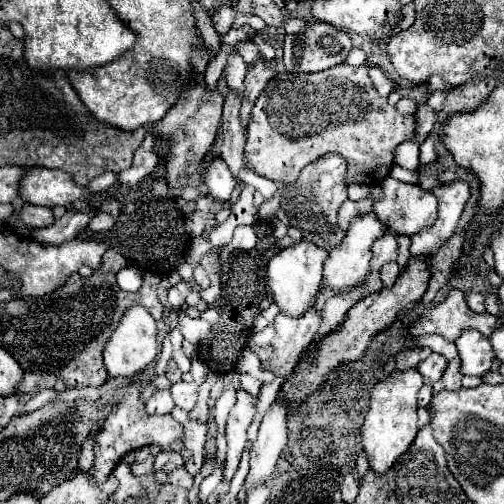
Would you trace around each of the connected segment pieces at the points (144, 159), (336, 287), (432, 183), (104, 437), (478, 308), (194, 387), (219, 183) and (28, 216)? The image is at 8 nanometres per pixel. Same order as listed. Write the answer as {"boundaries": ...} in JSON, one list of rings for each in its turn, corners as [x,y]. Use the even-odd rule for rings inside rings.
{"boundaries":[[[[138,147],[136,153],[134,153],[134,163],[130,169],[122,171],[118,177],[120,177],[120,183],[124,185],[136,185],[140,179],[144,179],[146,175],[150,175],[156,167],[156,151],[148,151],[144,147]]],[[[364,215],[364,217],[358,217],[350,223],[348,231],[346,231],[346,237],[342,239],[342,243],[338,247],[334,247],[328,255],[328,259],[324,261],[324,269],[322,269],[322,277],[324,277],[324,285],[332,289],[332,293],[346,293],[346,291],[352,291],[356,289],[362,279],[368,275],[370,271],[370,257],[372,257],[372,241],[382,237],[386,231],[386,227],[372,215]]],[[[432,161],[432,163],[428,163],[428,165],[424,165],[424,167],[418,167],[416,169],[416,173],[418,173],[418,187],[422,187],[422,189],[428,189],[428,191],[432,191],[434,187],[438,187],[440,185],[440,179],[438,179],[438,169],[440,165],[438,165],[438,161]]],[[[146,383],[142,385],[130,385],[124,393],[124,397],[120,399],[120,403],[112,409],[112,413],[106,417],[104,427],[100,429],[100,433],[94,439],[94,455],[96,455],[96,463],[90,469],[92,475],[96,477],[96,481],[102,483],[102,479],[106,479],[114,467],[118,465],[118,461],[122,461],[122,457],[128,451],[136,451],[144,445],[158,445],[158,447],[170,447],[172,443],[182,443],[184,441],[184,427],[174,421],[170,415],[148,415],[142,401],[140,401],[140,391],[146,387]]],[[[468,293],[466,303],[474,313],[484,313],[484,293]]],[[[196,381],[174,383],[170,387],[170,393],[172,393],[172,399],[174,399],[176,407],[182,407],[184,411],[192,411],[194,405],[196,405],[196,397],[198,397],[198,383]]],[[[214,159],[206,171],[206,185],[212,197],[228,201],[228,197],[236,187],[236,179],[230,175],[230,169],[222,163],[222,159]]],[[[24,205],[20,211],[20,219],[26,223],[26,227],[30,229],[38,229],[38,227],[50,227],[56,217],[48,207],[36,207],[36,205]]]]}

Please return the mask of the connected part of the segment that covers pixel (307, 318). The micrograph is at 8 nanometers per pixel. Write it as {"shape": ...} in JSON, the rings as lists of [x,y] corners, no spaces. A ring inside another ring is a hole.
{"shape":[[[308,307],[306,313],[300,317],[278,313],[274,319],[274,327],[276,327],[276,337],[272,341],[274,355],[268,361],[268,365],[276,377],[288,379],[300,359],[300,353],[306,351],[306,347],[312,343],[320,327],[320,315],[316,307]]]}

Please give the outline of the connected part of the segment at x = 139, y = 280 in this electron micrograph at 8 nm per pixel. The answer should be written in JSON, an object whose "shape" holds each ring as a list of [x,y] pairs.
{"shape":[[[124,267],[116,273],[116,283],[122,291],[136,292],[143,283],[143,274],[136,267]]]}

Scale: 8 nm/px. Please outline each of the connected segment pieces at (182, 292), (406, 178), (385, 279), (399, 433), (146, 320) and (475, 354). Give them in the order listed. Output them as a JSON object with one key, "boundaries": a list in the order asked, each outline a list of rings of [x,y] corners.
{"boundaries":[[[[186,283],[174,285],[174,287],[168,291],[168,303],[170,303],[170,307],[172,307],[174,311],[182,309],[182,307],[184,307],[184,299],[186,299],[188,293],[190,293],[190,285],[186,285]]],[[[398,165],[392,167],[390,175],[392,175],[394,179],[398,179],[398,181],[404,181],[404,183],[416,183],[416,173],[414,173],[414,171],[408,171],[408,169],[402,169],[402,167],[398,167]]],[[[386,263],[386,265],[382,265],[382,269],[380,269],[380,279],[382,279],[382,285],[384,285],[384,287],[392,287],[398,275],[400,275],[398,263]]],[[[410,369],[410,371],[394,371],[370,391],[370,405],[368,405],[360,435],[362,435],[362,447],[368,457],[370,469],[376,475],[386,473],[394,465],[394,461],[400,455],[404,455],[406,449],[416,439],[416,433],[418,433],[416,395],[422,385],[424,385],[422,375],[416,369]]],[[[142,305],[128,309],[120,319],[116,331],[108,339],[102,357],[104,357],[104,367],[108,371],[108,377],[132,377],[144,371],[158,357],[158,329],[154,317]]],[[[468,329],[456,339],[458,357],[460,357],[460,373],[462,375],[478,375],[482,377],[486,371],[490,371],[490,365],[494,361],[494,353],[490,347],[490,341],[482,337],[478,331]]]]}

